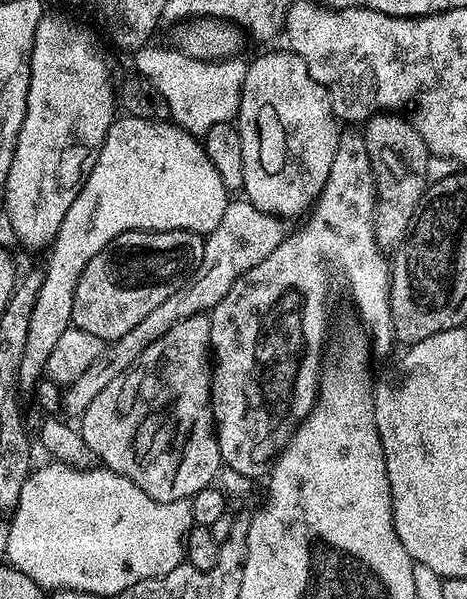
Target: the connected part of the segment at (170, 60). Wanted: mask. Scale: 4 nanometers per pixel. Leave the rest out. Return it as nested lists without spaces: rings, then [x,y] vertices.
[[[146,45],[132,56],[136,74],[141,75],[158,90],[170,106],[172,122],[189,134],[203,137],[207,129],[216,123],[236,120],[241,104],[241,90],[245,80],[246,60],[241,57],[231,59],[196,59],[169,47]]]

